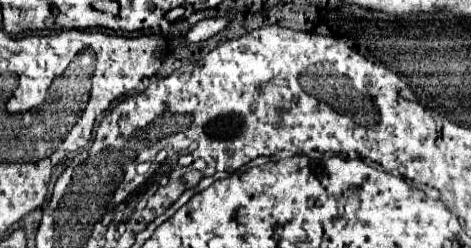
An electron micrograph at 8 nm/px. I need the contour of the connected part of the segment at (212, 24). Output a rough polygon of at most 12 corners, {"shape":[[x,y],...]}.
{"shape":[[229,18],[201,20],[181,42],[207,40],[221,32]]}

